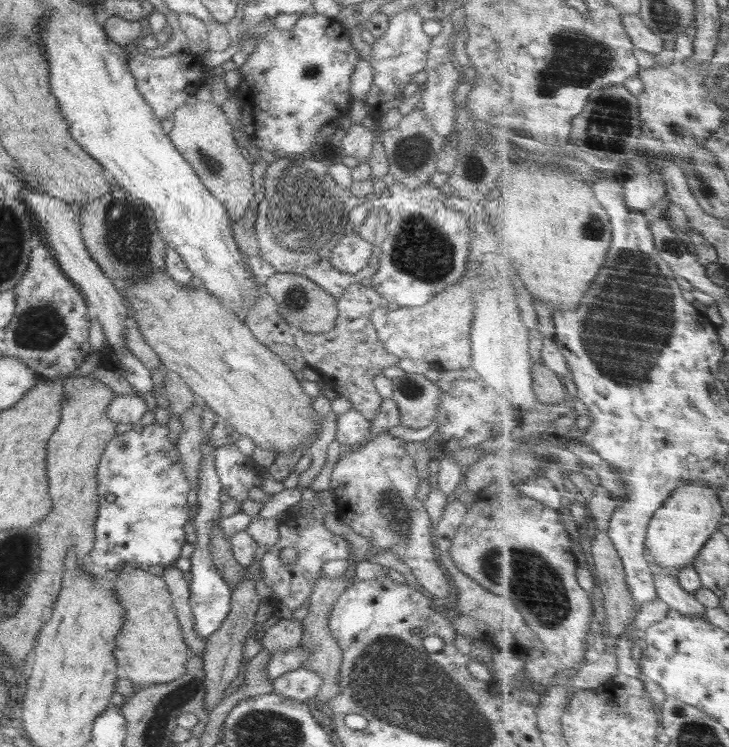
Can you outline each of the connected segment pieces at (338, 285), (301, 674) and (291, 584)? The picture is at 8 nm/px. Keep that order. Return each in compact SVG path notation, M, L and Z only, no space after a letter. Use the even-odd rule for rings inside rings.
M298 155L276 156L266 170L264 199L257 208L255 235L259 244L258 255L274 266L277 272L301 274L338 298L351 284L366 283L372 275L372 268L369 260L356 274L346 274L330 262L330 251L343 234L338 226L342 204L322 186L322 178L326 176L329 176L327 167L318 160ZM314 168L320 168L322 172L316 174Z
M300 667L273 678L272 693L305 702L316 696L322 683L323 680L319 674Z
M304 516L284 519L279 525L279 539L269 548L268 552L265 552L260 561L265 572L265 577L262 578L263 586L269 587L273 593L272 597L284 606L292 611L298 610L311 596L313 583L324 563L336 559L347 559L351 551L348 541L343 536L326 529L320 520L304 518ZM286 547L295 548L298 552L295 562L284 563L278 558L280 550Z

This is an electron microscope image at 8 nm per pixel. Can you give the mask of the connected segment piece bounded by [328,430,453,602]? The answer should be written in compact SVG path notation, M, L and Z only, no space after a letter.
M386 430L357 451L346 452L343 448L332 470L328 491L332 491L336 496L336 513L340 519L360 536L366 536L372 542L368 551L369 556L383 550L392 550L410 568L423 591L436 602L438 600L446 602L453 600L453 585L437 560L433 543L433 525L424 502L416 499L415 494L421 480L416 471L415 460L407 453L405 444L404 440L394 438Z

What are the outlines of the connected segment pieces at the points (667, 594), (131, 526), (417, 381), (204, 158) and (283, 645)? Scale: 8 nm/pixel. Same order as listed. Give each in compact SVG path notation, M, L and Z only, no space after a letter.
M660 571L655 574L655 581L659 598L670 604L672 609L688 616L707 616L707 606L694 593L688 592L676 575Z
M150 424L150 426L134 425L132 430L128 430L124 435L116 435L104 448L100 462L97 466L97 493L100 496L98 502L98 518L95 521L95 543L90 551L88 563L96 569L103 572L105 570L114 570L121 568L124 564L130 564L139 567L160 566L166 570L168 567L174 566L174 563L180 558L182 546L186 544L186 532L184 526L190 520L189 506L192 498L192 488L189 480L183 471L183 462L181 461L180 453L176 441L168 438L169 428L160 426L160 424Z
M407 374L396 379L392 399L401 412L401 426L419 430L437 419L440 388L422 374Z
M197 100L173 112L173 127L167 134L202 184L227 208L228 213L248 208L254 199L253 165L240 153L232 132L231 124L219 105L212 100Z
M279 619L278 622L261 634L262 647L268 653L288 652L301 644L303 624L295 619Z

